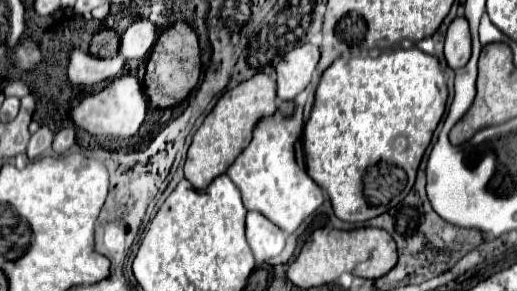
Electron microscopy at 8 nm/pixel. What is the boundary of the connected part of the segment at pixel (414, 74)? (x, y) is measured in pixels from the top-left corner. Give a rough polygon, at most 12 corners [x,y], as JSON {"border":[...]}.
{"border":[[418,47],[340,57],[304,127],[338,219],[410,193],[444,115]]}

